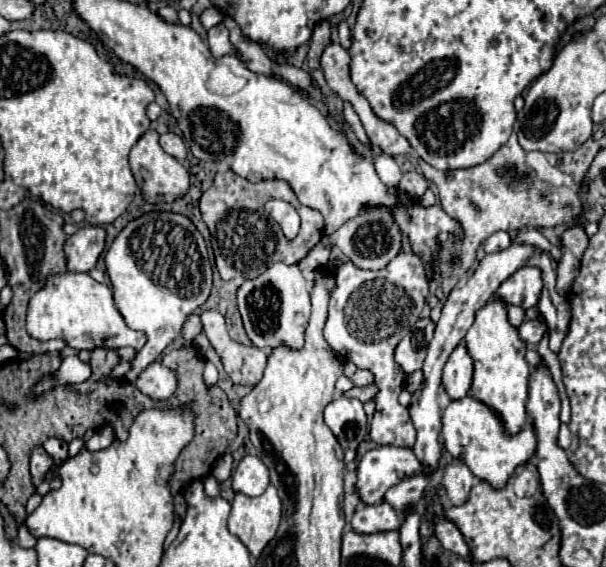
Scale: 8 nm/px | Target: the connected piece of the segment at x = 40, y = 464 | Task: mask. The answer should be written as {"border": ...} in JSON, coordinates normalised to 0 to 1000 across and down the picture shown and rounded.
{"border":[[[61,787],[54,794],[54,801],[51,801],[51,840],[54,840],[58,857],[64,857],[71,850],[74,836],[81,832],[81,825],[84,825],[84,808],[71,794],[71,787]]]}

